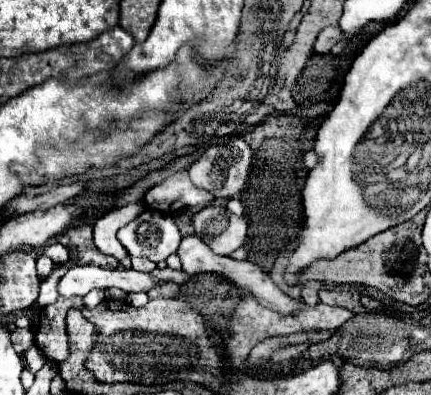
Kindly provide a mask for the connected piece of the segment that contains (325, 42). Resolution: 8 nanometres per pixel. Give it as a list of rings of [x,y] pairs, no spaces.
[[[337,25],[325,27],[315,41],[315,53],[329,53],[329,49],[341,39],[343,39],[343,31]]]

